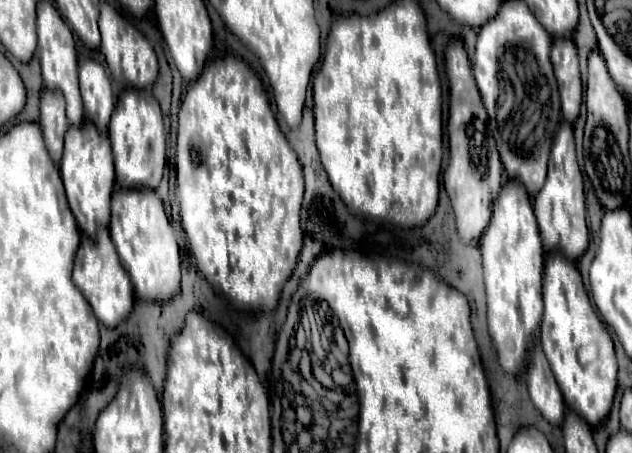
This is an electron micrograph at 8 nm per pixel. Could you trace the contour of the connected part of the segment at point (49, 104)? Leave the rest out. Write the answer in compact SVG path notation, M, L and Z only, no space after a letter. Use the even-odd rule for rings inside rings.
M43 89L39 125L43 129L45 147L47 147L47 151L51 155L51 159L53 159L53 163L59 165L61 163L61 155L63 155L63 137L65 137L65 133L69 129L61 93Z

